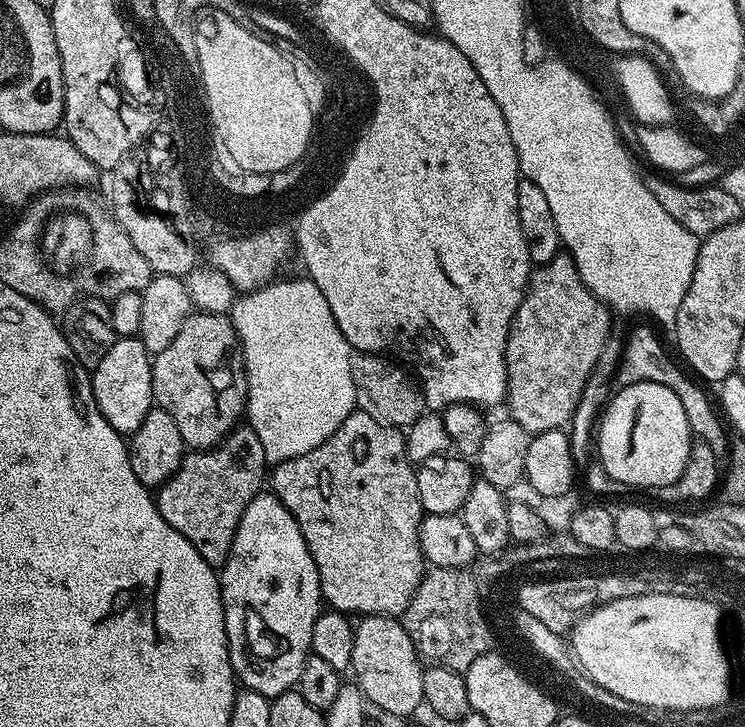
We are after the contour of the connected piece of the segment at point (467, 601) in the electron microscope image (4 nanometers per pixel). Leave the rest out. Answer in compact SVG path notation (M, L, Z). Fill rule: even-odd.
M432 568L420 580L419 588L400 621L418 656L463 674L471 666L472 658L490 644L490 634L485 626L487 615L482 607L484 602L478 594L477 577L469 569Z

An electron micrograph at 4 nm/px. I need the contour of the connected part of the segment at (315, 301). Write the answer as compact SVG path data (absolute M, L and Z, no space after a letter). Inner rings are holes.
M310 279L282 280L243 293L230 309L230 319L244 355L248 383L246 424L258 434L264 456L272 466L310 454L310 450L322 446L322 442L326 442L326 438L330 438L330 434L358 408L351 378L354 350L346 342L342 330L338 330L334 314L330 314L330 302L326 302L322 290Z

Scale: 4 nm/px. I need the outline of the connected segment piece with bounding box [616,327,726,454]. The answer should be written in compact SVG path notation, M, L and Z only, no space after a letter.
M655 327L652 328L646 329L645 332L632 332L629 334L628 341L624 344L624 353L620 356L620 365L616 368L618 375L625 375L618 382L619 387L634 386L638 382L658 382L658 386L666 386L666 390L674 390L674 394L678 394L678 402L682 402L682 410L686 410L688 425L691 426L693 433L703 443L709 444L716 453L723 453L726 448L726 437L724 438L725 425L722 423L717 409L714 404L714 409L712 409L712 404L708 401L707 394L699 388L701 385L679 363L676 365L668 357L668 352L664 349L663 342L656 337L655 330L657 331L657 329Z

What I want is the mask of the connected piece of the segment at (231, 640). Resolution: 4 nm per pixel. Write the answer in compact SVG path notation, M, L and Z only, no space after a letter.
M271 491L257 492L250 506L246 506L246 514L242 514L242 522L238 522L228 560L219 569L218 575L228 635L228 657L237 681L244 688L269 698L293 691L300 683L302 666L312 650L312 631L322 611L322 597L318 570L306 546L306 538L302 538L302 530L294 514L290 514L290 510L286 510L283 502Z

